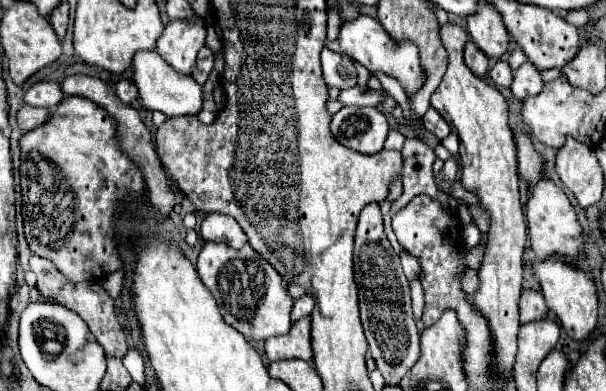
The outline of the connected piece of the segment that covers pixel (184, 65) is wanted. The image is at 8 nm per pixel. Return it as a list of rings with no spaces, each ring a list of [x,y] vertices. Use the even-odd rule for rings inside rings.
[[[170,20],[162,36],[158,38],[156,52],[178,74],[192,76],[196,68],[198,50],[204,46],[204,38],[206,38],[206,28],[202,20],[198,22]]]

